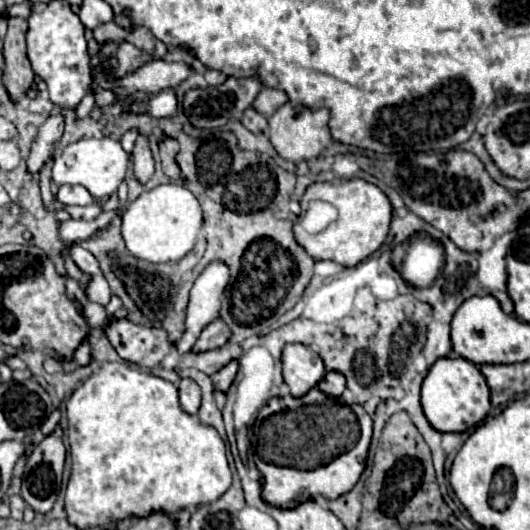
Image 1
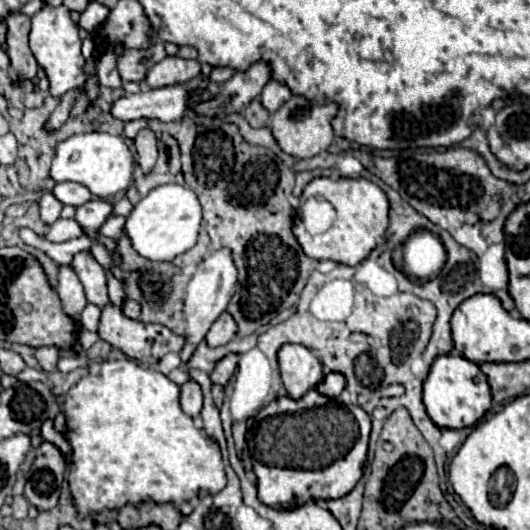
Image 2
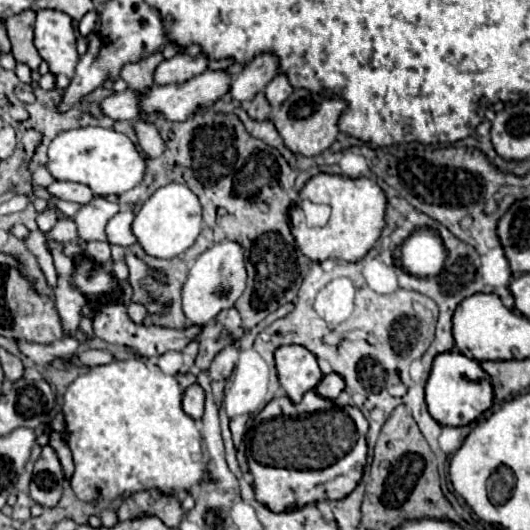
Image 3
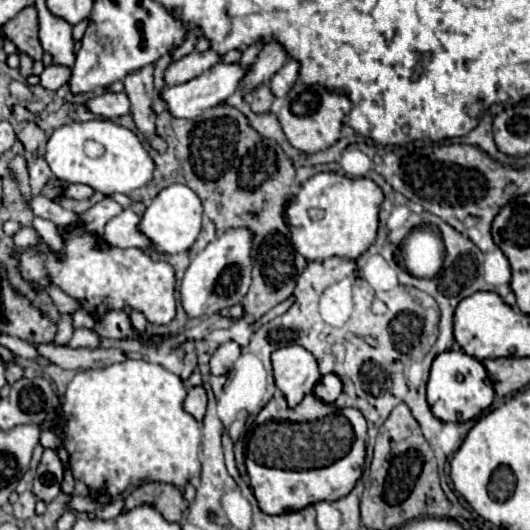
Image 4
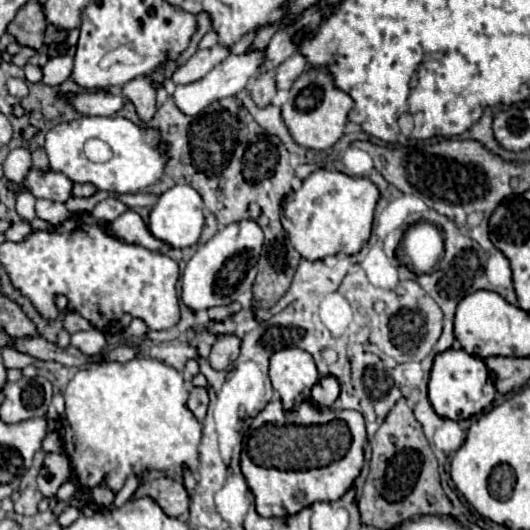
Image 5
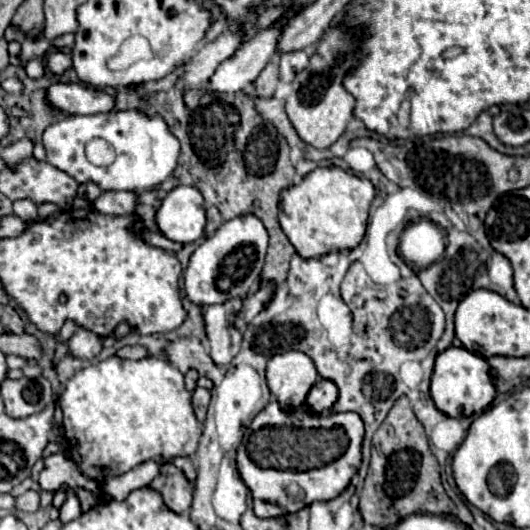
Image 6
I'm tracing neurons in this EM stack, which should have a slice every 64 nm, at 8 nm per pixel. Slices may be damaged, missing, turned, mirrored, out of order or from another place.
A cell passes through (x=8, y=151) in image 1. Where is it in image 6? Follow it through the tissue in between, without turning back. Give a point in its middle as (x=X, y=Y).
(x=0, y=125)

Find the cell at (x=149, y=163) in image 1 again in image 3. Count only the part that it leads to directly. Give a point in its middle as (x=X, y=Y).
(x=152, y=143)

